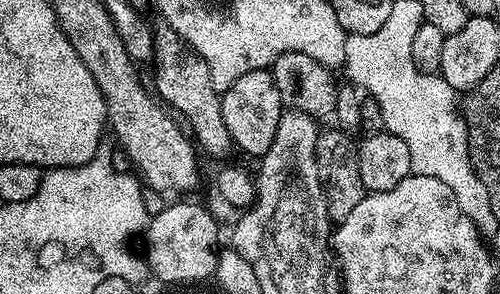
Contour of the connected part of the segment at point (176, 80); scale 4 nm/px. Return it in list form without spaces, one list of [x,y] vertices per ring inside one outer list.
[[[158,24],[153,29],[153,37],[152,60],[158,62],[156,96],[170,110],[177,109],[176,116],[187,126],[196,148],[204,156],[206,153],[209,157],[225,157],[229,152],[234,152],[235,146],[231,139],[231,131],[227,131],[227,123],[223,119],[221,94],[215,91],[211,83],[211,71],[205,60],[198,53],[194,53],[169,25]]]

